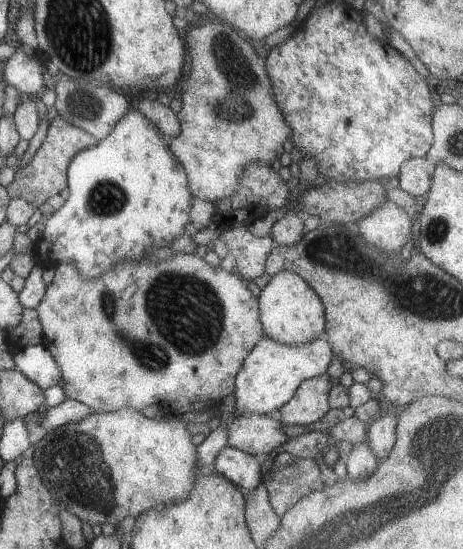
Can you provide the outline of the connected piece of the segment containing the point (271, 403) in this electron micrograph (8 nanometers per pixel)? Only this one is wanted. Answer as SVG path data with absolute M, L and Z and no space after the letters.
M326 334L320 336L317 340L311 341L304 345L284 345L275 342L269 337L263 338L257 343L255 348L251 349L249 356L243 361L239 372L237 373L234 384L235 407L234 415L240 417L248 413L266 415L271 410L278 410L293 398L295 391L299 388L305 379L323 374L327 371L327 367L332 362L334 352Z

